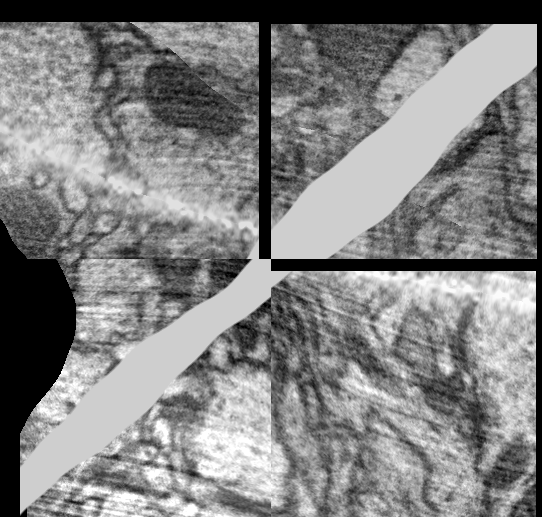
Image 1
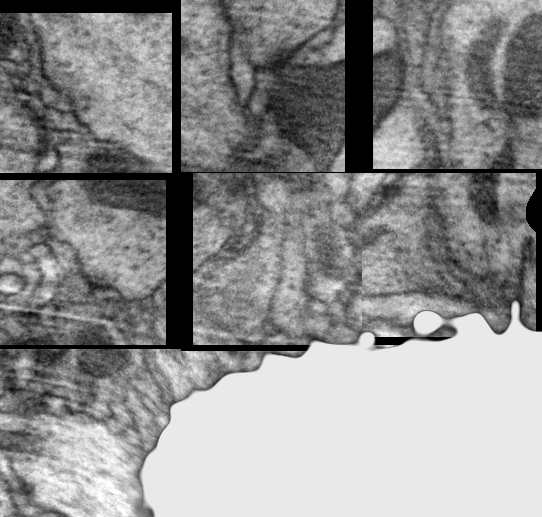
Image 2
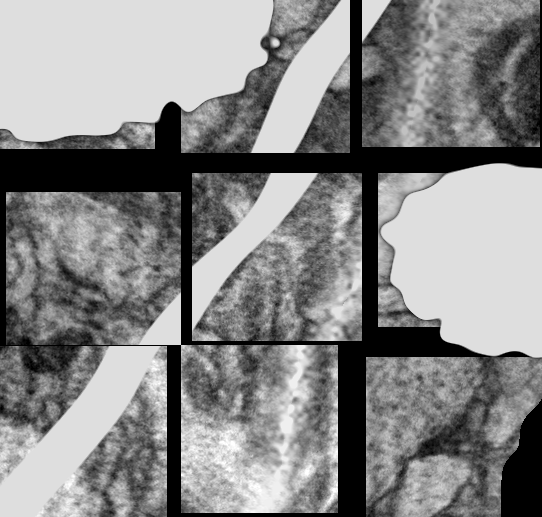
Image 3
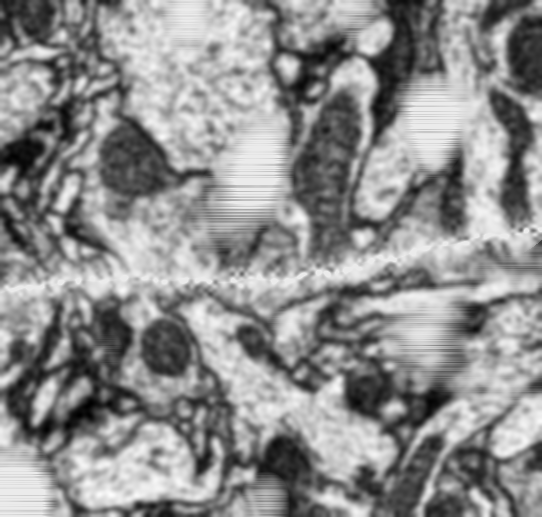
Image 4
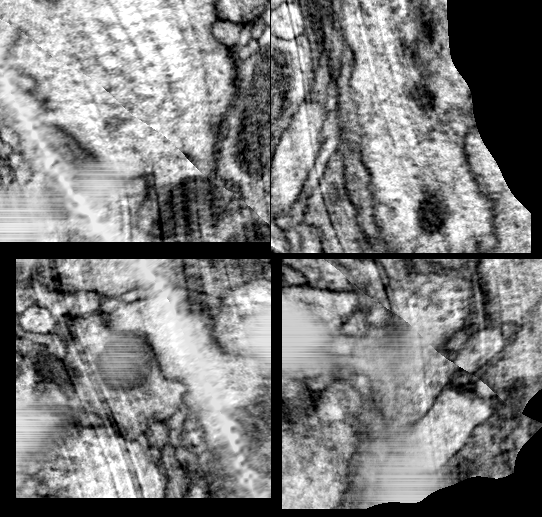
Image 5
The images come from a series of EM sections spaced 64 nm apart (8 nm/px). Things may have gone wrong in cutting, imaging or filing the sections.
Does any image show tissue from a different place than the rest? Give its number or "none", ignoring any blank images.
none

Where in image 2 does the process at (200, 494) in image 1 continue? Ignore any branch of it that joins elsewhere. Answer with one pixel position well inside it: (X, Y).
(31, 510)

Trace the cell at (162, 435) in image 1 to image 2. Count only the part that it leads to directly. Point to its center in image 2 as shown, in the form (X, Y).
(0, 462)

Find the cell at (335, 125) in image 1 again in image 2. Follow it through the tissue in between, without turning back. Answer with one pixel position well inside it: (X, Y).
(341, 212)

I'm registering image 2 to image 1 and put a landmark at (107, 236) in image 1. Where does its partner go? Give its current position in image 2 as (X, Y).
(13, 296)

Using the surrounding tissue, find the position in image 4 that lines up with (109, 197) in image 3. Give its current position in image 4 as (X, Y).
(165, 195)

